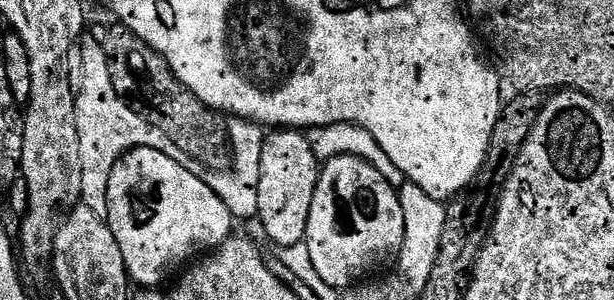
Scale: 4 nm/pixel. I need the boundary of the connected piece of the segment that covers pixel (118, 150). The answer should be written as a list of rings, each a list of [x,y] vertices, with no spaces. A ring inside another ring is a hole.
[[[84,37],[77,46],[79,78],[77,74],[75,96],[75,119],[77,120],[77,137],[80,140],[81,188],[83,189],[81,202],[82,205],[89,208],[89,212],[95,212],[97,216],[106,219],[109,176],[113,172],[117,160],[121,160],[130,150],[153,148],[157,152],[165,152],[165,156],[178,162],[186,163],[188,159],[185,152],[181,152],[181,148],[177,148],[177,144],[173,144],[173,140],[169,140],[169,136],[165,136],[165,132],[161,132],[161,128],[153,128],[153,124],[149,124],[141,116],[137,116],[137,112],[133,112],[133,108],[129,108],[129,104],[125,104],[125,100],[121,100],[121,96],[117,96],[117,88],[113,88],[113,76],[109,76],[109,60],[105,56],[102,41],[98,37],[96,39],[86,38]]]

